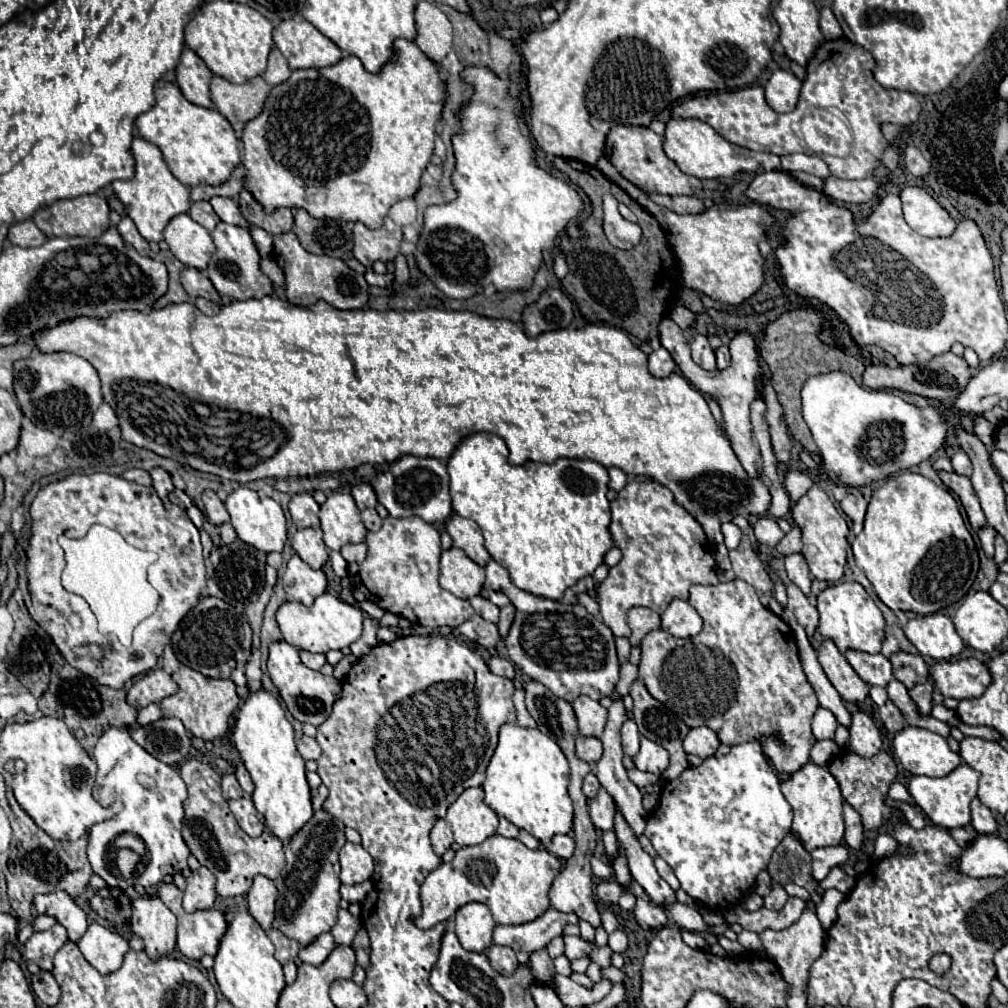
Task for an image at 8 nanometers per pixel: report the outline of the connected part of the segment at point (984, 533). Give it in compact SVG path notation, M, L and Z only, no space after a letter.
M983 527L983 529L979 529L979 531L977 531L977 535L979 535L981 547L983 547L983 551L985 551L987 559L993 559L993 541L995 541L997 531L995 531L993 527Z

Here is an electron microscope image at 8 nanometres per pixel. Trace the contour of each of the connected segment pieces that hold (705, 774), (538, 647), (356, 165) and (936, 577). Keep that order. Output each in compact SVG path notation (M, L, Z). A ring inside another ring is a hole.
M761 739L733 745L723 757L707 757L697 767L687 767L661 791L659 809L647 819L645 837L657 855L675 871L681 889L713 911L725 913L755 889L757 875L769 865L771 853L791 831L793 809L779 789L779 777L763 753Z
M489 559L485 565L485 577L485 585L505 593L517 609L505 645L509 659L529 679L543 683L553 691L553 695L569 703L579 695L591 699L611 697L619 681L619 661L615 653L615 637L601 619L587 613L583 605L563 605L517 589L509 579L507 569L503 569L495 559Z
M407 39L395 41L393 61L389 61L379 75L371 75L369 71L365 71L361 61L353 55L347 55L339 63L323 67L323 69L295 69L285 83L275 85L271 89L261 115L245 125L245 131L243 131L243 165L247 167L245 187L255 195L255 199L263 205L267 213L275 211L277 207L289 207L289 209L303 207L317 219L329 217L329 219L343 219L343 221L353 221L353 223L359 221L367 225L369 229L377 229L383 225L383 219L393 203L413 197L419 191L421 173L429 165L429 159L433 153L435 123L441 115L443 103L445 103L445 85L439 75L439 65L433 63L427 55L423 55L421 49L415 45L415 41L407 41Z
M911 471L889 477L879 489L873 491L863 531L855 537L851 549L857 567L871 581L877 597L893 611L901 609L919 615L937 613L967 595L979 569L979 555L975 551L973 537L963 523L953 495L945 487L935 485L931 479Z

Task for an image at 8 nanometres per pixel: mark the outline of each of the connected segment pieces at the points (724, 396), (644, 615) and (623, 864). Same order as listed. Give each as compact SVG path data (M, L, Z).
M665 317L659 325L659 339L661 339L661 345L671 353L671 357L675 359L675 363L679 365L681 373L689 379L691 385L695 385L701 393L707 393L711 395L713 399L717 399L717 403L721 405L721 411L723 411L723 423L725 423L725 431L733 443L733 449L741 461L741 465L745 467L745 471L749 475L755 475L757 473L757 463L761 459L759 451L755 449L753 445L753 437L751 437L751 421L749 421L749 405L751 401L757 397L757 387L755 387L755 381L757 381L757 375L761 373L761 367L759 367L759 361L757 361L757 347L755 347L755 339L751 333L737 333L731 343L729 343L729 349L731 349L731 365L727 369L707 371L699 367L691 357L690 347L688 341L681 331L681 327L671 321L669 317Z
M633 607L629 611L629 619L627 619L629 627L631 627L631 645L641 645L643 637L649 633L649 631L655 631L661 627L661 617L659 613L651 611L651 609L645 609L645 607Z
M619 853L619 857L615 859L615 863L613 863L613 871L615 871L615 877L617 877L617 881L619 883L629 883L629 879L631 879L631 873L629 873L629 867L627 867L627 861L625 861L625 857Z

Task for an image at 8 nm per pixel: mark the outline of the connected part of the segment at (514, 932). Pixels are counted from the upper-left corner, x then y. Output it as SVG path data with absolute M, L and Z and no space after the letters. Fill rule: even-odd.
M549 909L531 923L513 925L513 927L497 925L493 933L493 943L507 945L513 951L533 953L537 949L543 949L553 937L561 935L567 923L577 925L579 917L575 913L559 913L555 909Z

